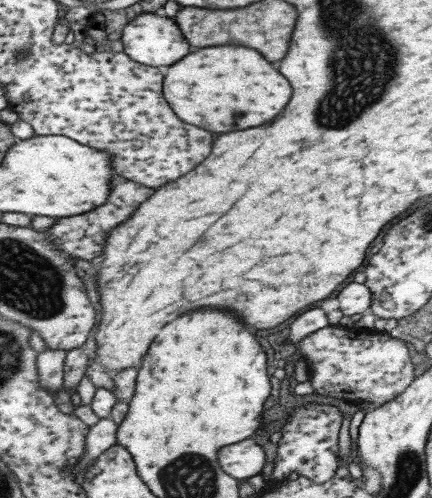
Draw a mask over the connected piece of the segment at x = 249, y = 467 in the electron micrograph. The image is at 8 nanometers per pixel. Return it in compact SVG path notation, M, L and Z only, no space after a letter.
M251 438L235 446L223 448L223 452L219 454L219 460L221 460L223 469L231 473L232 477L239 480L252 479L263 472L267 464L267 454L265 454L265 448Z

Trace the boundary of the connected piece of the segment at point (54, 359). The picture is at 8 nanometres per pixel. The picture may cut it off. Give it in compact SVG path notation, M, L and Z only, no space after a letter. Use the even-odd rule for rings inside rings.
M47 348L38 356L39 381L49 392L64 388L65 363L68 351Z

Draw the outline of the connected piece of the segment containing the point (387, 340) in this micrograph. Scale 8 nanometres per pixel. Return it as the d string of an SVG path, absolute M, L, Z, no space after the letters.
M327 325L305 336L295 348L307 363L312 392L325 398L350 401L355 405L365 400L377 408L393 400L415 379L415 366L407 346L385 332L369 334L365 330L353 330L353 326Z

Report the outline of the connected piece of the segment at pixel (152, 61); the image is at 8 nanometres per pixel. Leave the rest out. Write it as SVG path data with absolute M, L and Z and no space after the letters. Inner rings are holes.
M155 12L141 14L133 22L129 22L125 26L120 40L124 47L123 51L133 60L153 67L173 66L173 64L181 62L187 54L191 54L191 46L185 40L183 32L179 30L179 24L171 18L161 18Z

